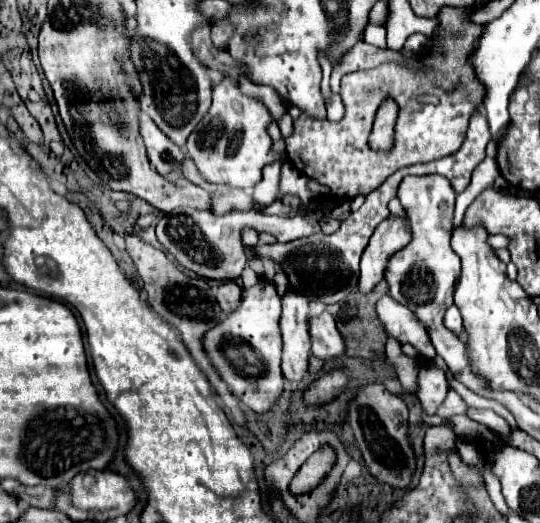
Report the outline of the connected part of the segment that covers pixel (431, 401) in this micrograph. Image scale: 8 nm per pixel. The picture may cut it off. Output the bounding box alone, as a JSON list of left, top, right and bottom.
[416,364,448,414]

